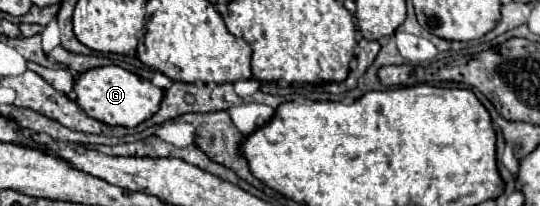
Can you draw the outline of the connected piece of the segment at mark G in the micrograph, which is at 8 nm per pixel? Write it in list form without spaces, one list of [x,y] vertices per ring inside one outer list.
[[[106,65],[106,67],[94,67],[88,71],[82,71],[74,79],[74,89],[78,107],[90,115],[96,121],[102,121],[106,125],[122,125],[122,127],[136,127],[154,111],[158,111],[158,103],[162,101],[162,89],[154,87],[150,81],[118,67],[118,65]]]

